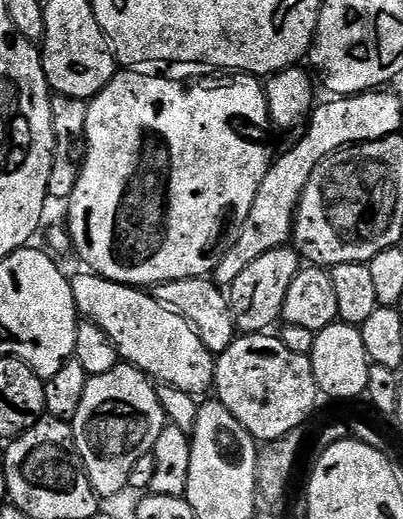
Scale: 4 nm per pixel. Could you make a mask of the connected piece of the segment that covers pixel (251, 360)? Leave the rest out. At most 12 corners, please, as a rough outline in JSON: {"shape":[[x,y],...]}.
{"shape":[[240,335],[214,395],[257,442],[302,429],[321,400],[310,356]]}

